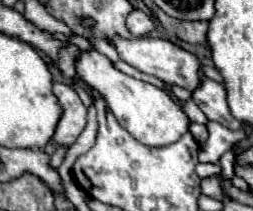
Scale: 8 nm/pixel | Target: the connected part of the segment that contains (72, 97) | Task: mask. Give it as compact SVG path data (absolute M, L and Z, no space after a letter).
M53 84L53 92L63 106L63 116L57 124L53 140L61 146L71 146L83 132L87 122L87 106L69 84Z

